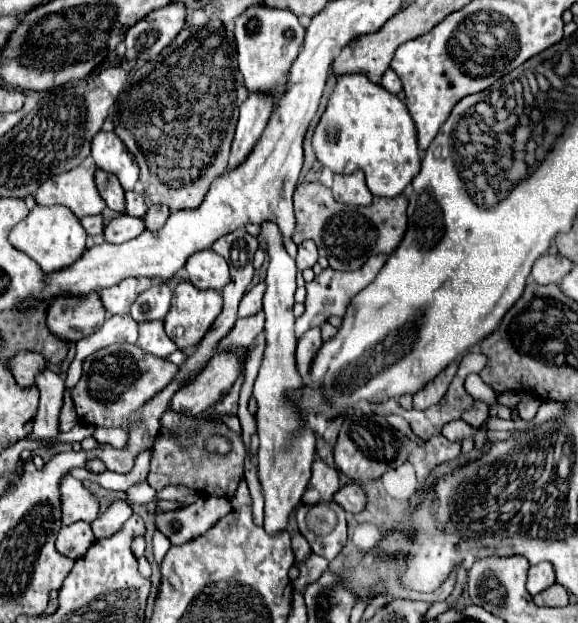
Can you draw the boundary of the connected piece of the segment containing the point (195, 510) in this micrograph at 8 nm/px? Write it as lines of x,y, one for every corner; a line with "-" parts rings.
200,497
196,503
178,511
162,513
156,509
156,527
172,541
172,545
188,543
212,529
232,505
222,497

